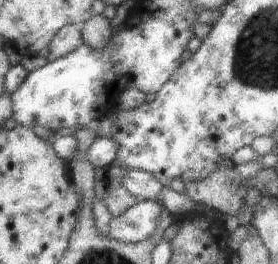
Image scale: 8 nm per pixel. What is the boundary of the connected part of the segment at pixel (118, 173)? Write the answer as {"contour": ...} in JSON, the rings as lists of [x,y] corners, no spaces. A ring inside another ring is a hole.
{"contour":[[[112,163],[106,173],[106,190],[107,197],[104,199],[105,205],[111,214],[111,217],[118,217],[128,208],[137,204],[139,199],[133,196],[131,192],[127,192],[121,184],[121,178],[125,176],[127,168]]]}

